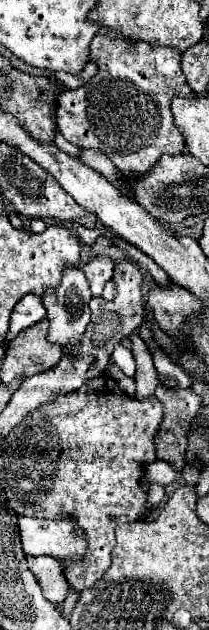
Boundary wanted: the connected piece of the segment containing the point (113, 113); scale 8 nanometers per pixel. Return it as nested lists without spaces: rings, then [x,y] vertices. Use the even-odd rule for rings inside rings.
[[[96,33],[90,43],[90,63],[98,65],[98,73],[74,91],[64,91],[58,99],[56,123],[66,141],[80,149],[96,149],[104,153],[124,175],[146,175],[164,153],[178,155],[184,149],[184,139],[178,133],[170,101],[172,97],[192,97],[192,89],[180,69],[180,51],[170,47],[148,47],[146,43],[132,45],[124,39],[110,39],[104,33]]]

